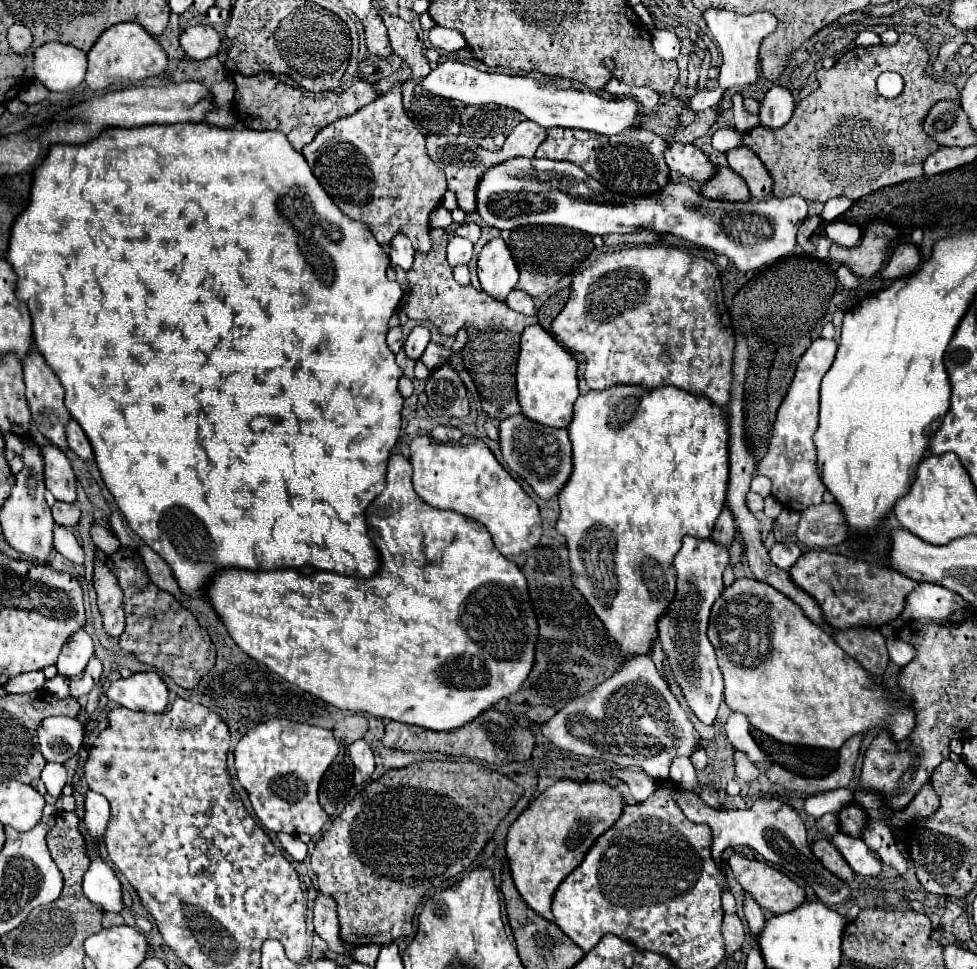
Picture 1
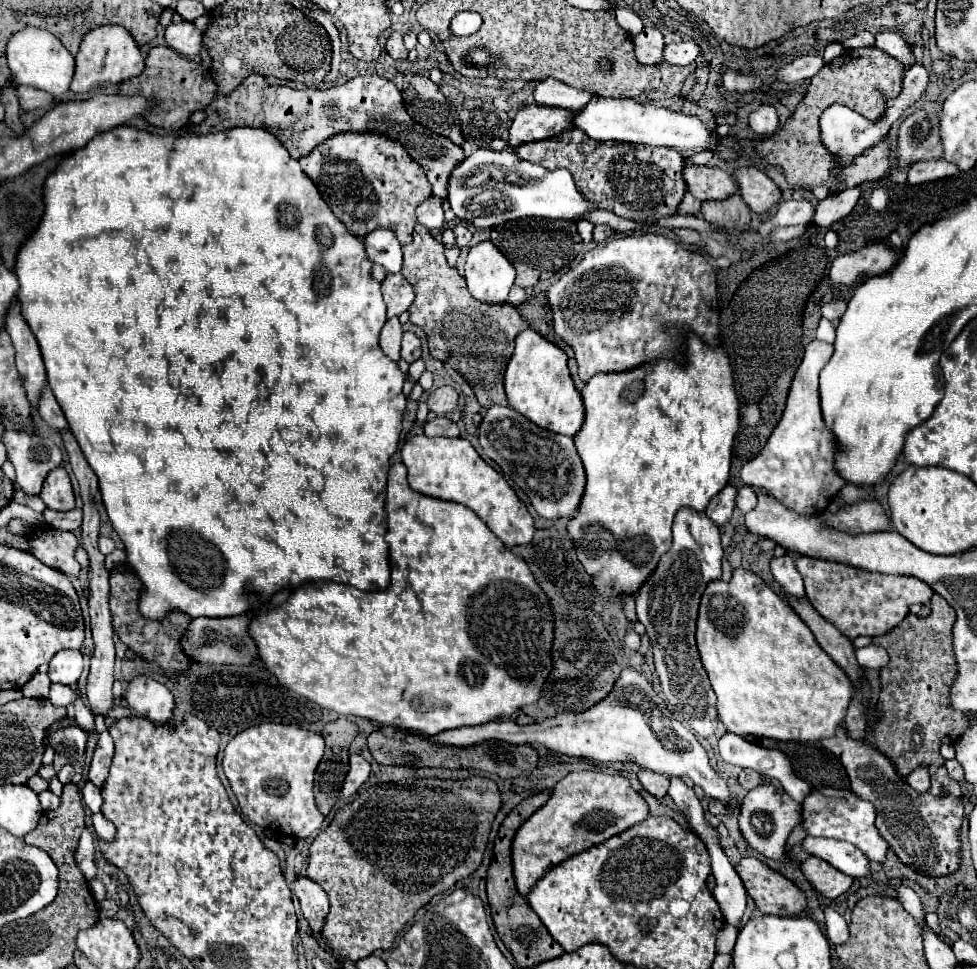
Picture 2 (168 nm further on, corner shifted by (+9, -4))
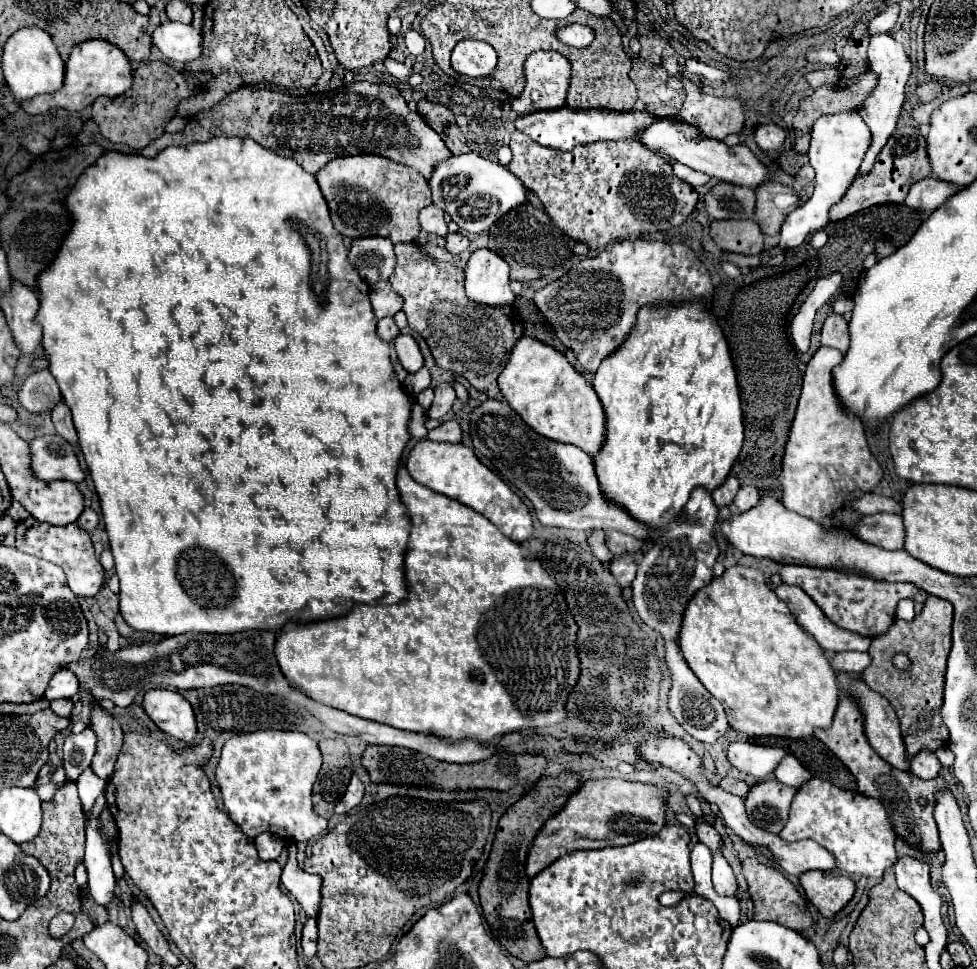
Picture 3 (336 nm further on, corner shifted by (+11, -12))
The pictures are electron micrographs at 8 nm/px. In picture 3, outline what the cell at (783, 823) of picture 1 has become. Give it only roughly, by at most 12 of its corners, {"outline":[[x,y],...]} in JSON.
{"outline":[[778,780],[752,786],[744,800],[748,818],[780,834],[794,788]]}

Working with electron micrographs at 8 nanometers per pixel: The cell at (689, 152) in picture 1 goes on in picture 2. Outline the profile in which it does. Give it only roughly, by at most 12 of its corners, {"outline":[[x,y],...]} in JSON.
{"outline":[[686,166],[688,192],[700,202],[726,200],[738,184],[722,168]]}

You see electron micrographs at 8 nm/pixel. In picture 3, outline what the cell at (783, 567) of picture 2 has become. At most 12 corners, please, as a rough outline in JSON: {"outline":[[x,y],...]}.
{"outline":[[804,590],[774,592],[824,650],[868,652],[868,636],[834,626]]}

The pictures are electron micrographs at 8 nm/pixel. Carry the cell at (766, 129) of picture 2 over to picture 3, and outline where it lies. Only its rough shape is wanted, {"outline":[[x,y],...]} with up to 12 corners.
{"outline":[[760,124],[754,140],[762,150],[778,150],[784,130],[776,124]]}

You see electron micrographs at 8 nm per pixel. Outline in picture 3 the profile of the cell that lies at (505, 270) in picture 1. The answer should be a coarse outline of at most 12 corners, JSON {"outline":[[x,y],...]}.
{"outline":[[488,248],[466,264],[466,296],[512,304],[510,266]]}

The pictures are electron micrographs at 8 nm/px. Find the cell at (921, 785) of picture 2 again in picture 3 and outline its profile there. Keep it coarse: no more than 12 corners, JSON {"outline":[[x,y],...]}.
{"outline":[[930,750],[910,760],[910,772],[932,780],[940,772],[940,762]]}

